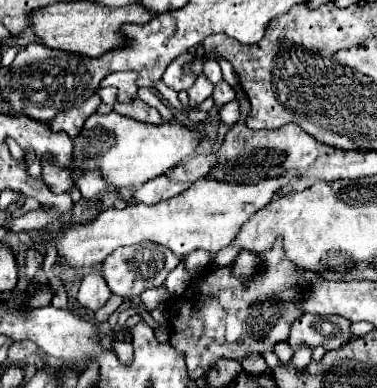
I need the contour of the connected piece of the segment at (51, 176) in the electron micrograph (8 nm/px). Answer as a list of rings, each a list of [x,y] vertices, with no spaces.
[[[46,156],[42,160],[42,180],[54,194],[62,192],[72,192],[74,190],[74,180],[70,178],[70,172],[64,168],[58,168],[52,164],[52,160]]]

